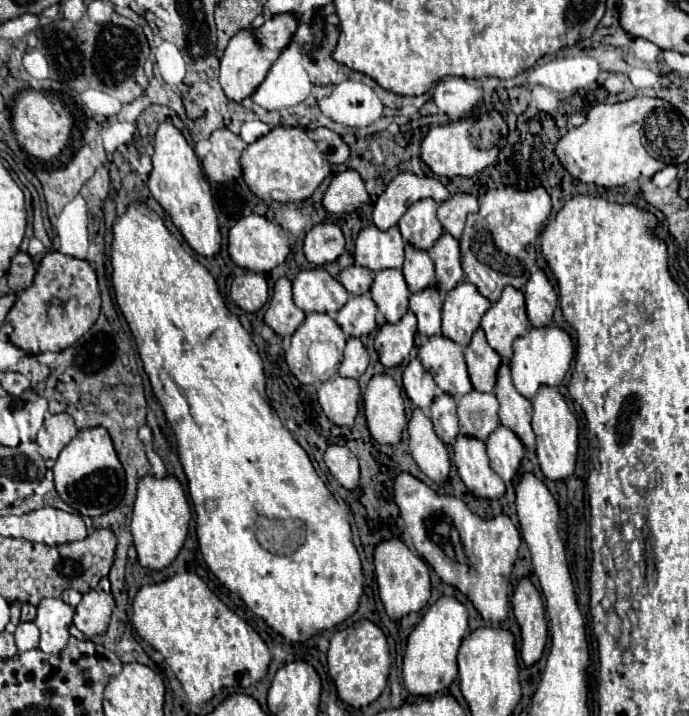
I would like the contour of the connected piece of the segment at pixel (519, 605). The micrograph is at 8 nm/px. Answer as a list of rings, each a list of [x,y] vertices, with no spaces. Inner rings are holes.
[[[529,577],[519,579],[519,583],[515,585],[511,605],[521,627],[521,659],[525,661],[525,665],[533,665],[545,649],[547,621],[541,595]]]

